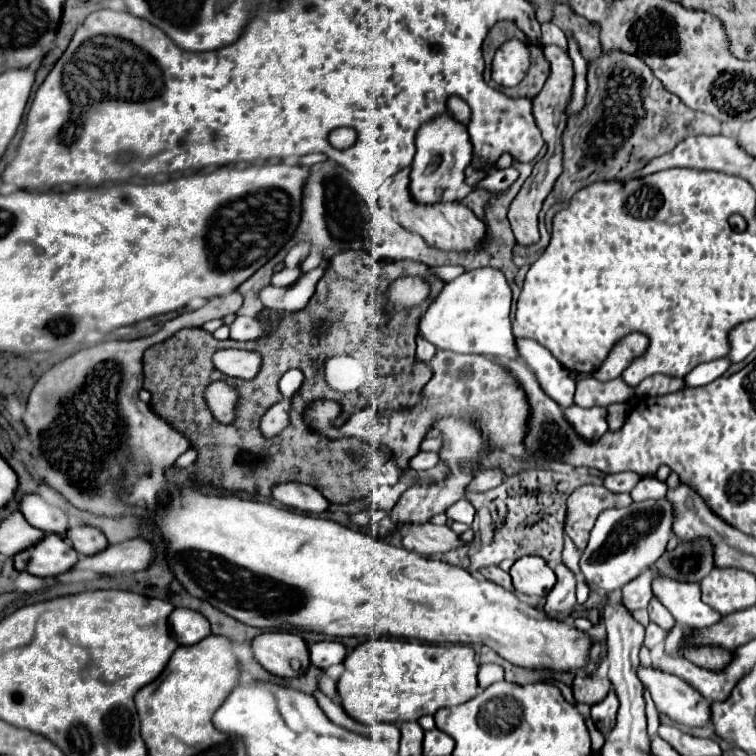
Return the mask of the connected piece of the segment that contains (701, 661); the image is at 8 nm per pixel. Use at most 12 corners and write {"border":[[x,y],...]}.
{"border":[[687,648],[685,658],[711,672],[727,668],[731,652]]}

